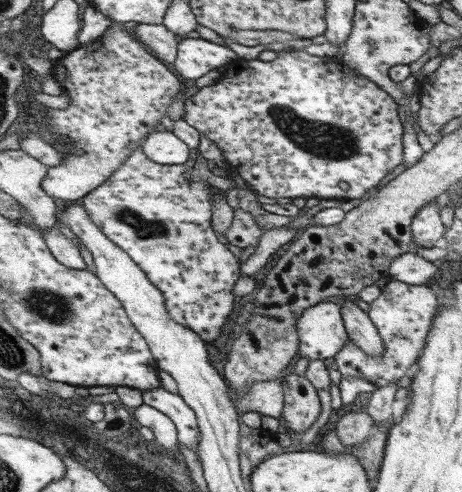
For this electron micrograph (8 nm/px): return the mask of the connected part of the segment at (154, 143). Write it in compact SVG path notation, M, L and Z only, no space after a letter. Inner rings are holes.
M167 129L152 132L144 140L143 151L161 165L182 165L191 158L191 148Z

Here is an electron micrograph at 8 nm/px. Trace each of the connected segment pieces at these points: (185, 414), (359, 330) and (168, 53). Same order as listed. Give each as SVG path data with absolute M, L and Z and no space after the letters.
M161 386L155 390L142 391L142 394L145 404L161 410L173 420L178 428L179 442L198 454L202 431L196 412L180 393L173 394Z
M344 297L336 300L344 312L345 326L348 330L350 340L357 344L361 352L365 352L371 358L381 358L384 354L384 341L379 331L353 302L348 302Z
M139 23L132 32L157 54L159 60L167 64L175 64L178 57L180 38L175 32L171 32L165 25Z

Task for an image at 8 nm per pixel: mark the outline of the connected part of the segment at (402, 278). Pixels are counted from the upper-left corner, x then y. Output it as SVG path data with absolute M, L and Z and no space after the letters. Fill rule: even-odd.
M407 252L393 258L389 264L388 276L391 280L415 286L431 281L437 271L436 263L424 259L415 252Z

